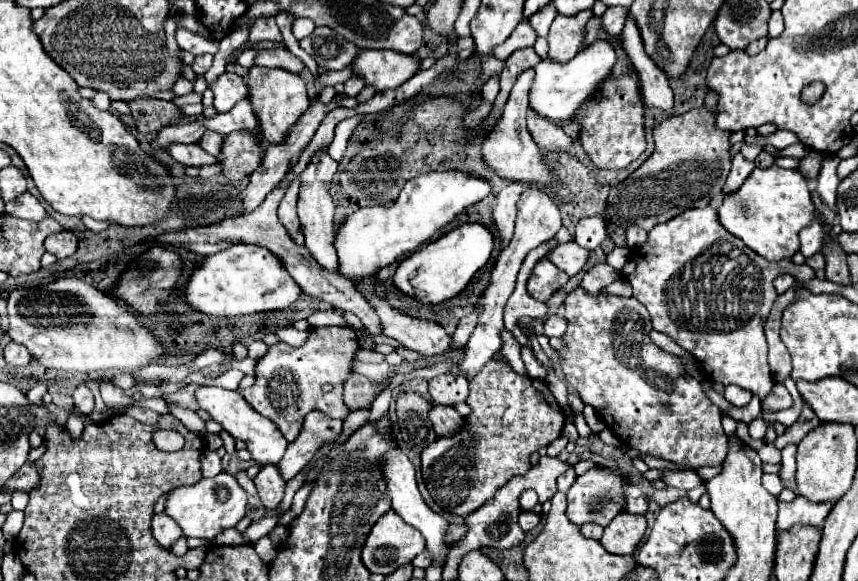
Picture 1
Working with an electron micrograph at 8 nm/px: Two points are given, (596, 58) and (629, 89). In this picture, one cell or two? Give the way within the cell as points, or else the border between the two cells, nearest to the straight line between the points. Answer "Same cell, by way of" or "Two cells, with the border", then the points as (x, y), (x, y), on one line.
Two cells, with the border (595, 95), (601, 82), (612, 77), (612, 69), (616, 66), (617, 61), (616, 50), (612, 43), (607, 41), (590, 43), (590, 46), (584, 47)

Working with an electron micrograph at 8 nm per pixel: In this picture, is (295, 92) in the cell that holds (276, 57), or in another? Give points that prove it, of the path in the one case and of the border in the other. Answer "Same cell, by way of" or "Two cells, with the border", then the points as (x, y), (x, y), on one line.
Two cells, with the border (254, 65), (264, 66), (267, 68), (282, 68), (283, 70), (288, 70), (289, 72), (300, 74)

